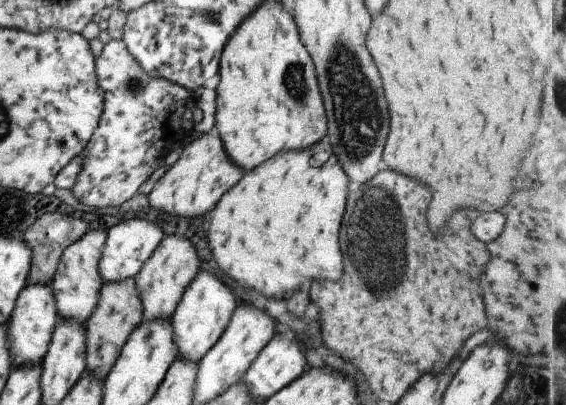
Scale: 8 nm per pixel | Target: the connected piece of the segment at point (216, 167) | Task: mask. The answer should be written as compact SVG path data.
M213 127L187 141L179 153L178 160L154 184L148 194L148 204L159 212L167 212L177 217L203 217L217 203L217 200L241 179L241 169L224 153L224 149Z

